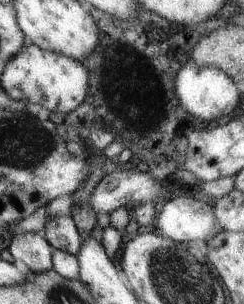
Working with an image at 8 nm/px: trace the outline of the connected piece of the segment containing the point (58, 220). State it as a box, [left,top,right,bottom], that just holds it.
[43,214,83,255]

